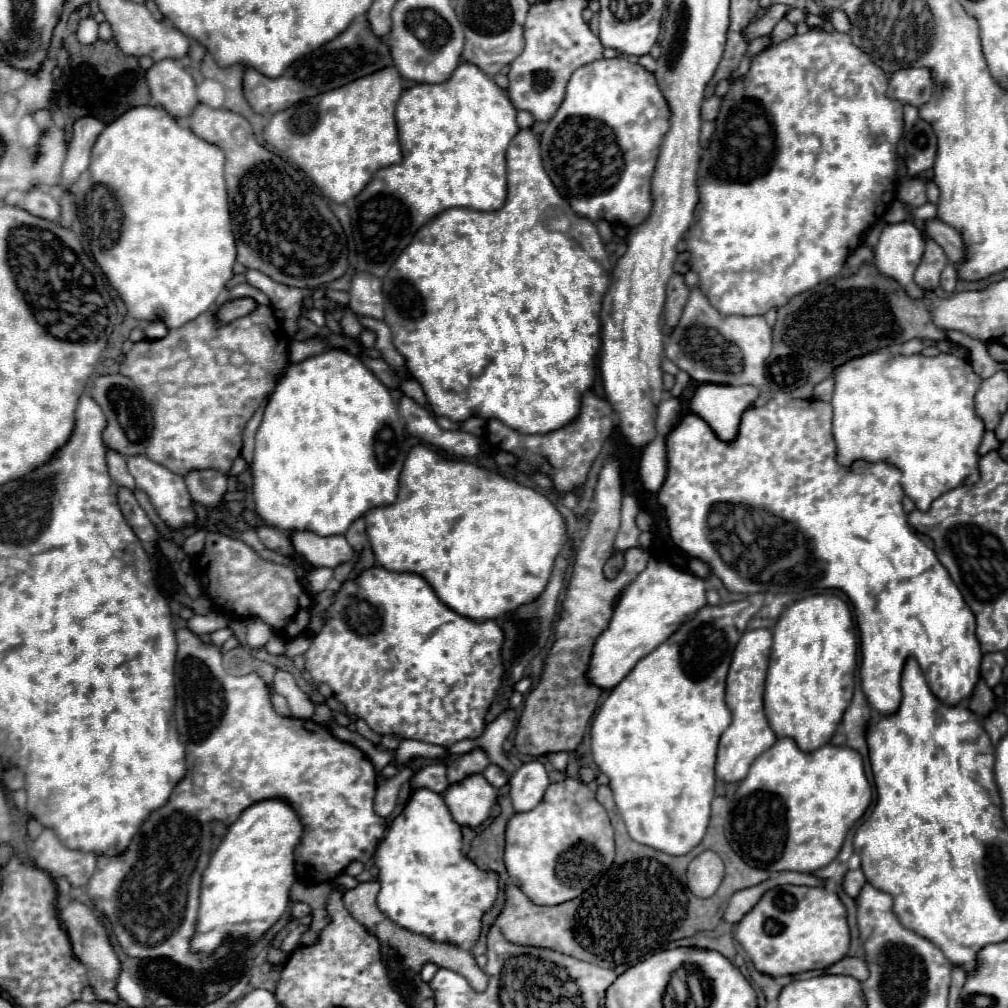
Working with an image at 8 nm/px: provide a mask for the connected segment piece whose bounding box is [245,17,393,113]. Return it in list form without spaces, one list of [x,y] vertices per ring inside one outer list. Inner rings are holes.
[[[357,17],[345,33],[341,33],[333,41],[325,43],[317,51],[295,61],[277,79],[269,79],[265,75],[261,75],[259,71],[247,69],[247,73],[245,73],[245,97],[247,97],[247,101],[255,113],[277,113],[277,111],[291,107],[293,103],[297,103],[301,99],[343,87],[355,79],[367,77],[371,73],[377,73],[377,71],[391,67],[391,65],[393,65],[393,59],[391,59],[391,47],[387,45],[387,41],[381,41],[381,37],[377,37],[371,31],[367,17]]]

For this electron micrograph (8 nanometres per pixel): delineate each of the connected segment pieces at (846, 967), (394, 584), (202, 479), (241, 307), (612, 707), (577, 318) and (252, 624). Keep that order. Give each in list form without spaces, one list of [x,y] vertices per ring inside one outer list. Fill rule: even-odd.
[[[843,957],[841,961],[837,961],[829,969],[825,969],[825,973],[827,975],[851,975],[857,981],[865,981],[865,975],[869,975],[865,961],[857,959],[857,957]]]
[[[383,567],[367,569],[355,581],[345,581],[329,611],[329,623],[313,637],[305,653],[305,667],[313,683],[327,683],[349,713],[365,719],[379,735],[417,739],[443,747],[461,739],[477,739],[483,733],[485,715],[501,687],[505,671],[501,659],[505,637],[495,621],[479,623],[461,617],[439,601],[421,575],[391,573]]]
[[[193,471],[193,475],[185,477],[185,483],[193,501],[207,509],[219,507],[227,493],[227,475],[219,471]]]
[[[233,299],[233,301],[223,303],[223,305],[219,307],[217,317],[219,317],[221,323],[229,323],[229,321],[241,317],[241,315],[247,315],[253,307],[255,307],[255,303],[253,303],[251,299]]]
[[[753,593],[751,597],[725,607],[703,607],[697,617],[683,623],[677,633],[643,657],[631,673],[613,687],[611,695],[595,713],[591,725],[593,759],[599,771],[609,777],[617,811],[637,843],[645,843],[667,855],[687,855],[701,843],[711,817],[711,801],[715,797],[715,757],[719,737],[731,725],[731,711],[725,705],[725,679],[731,651],[743,635],[747,621],[763,607],[763,601],[765,593]]]
[[[521,129],[507,151],[507,201],[503,209],[493,213],[469,213],[469,209],[447,209],[431,223],[421,227],[411,245],[397,257],[393,267],[383,279],[385,297],[385,323],[391,329],[395,349],[407,359],[411,375],[421,383],[431,409],[451,421],[465,421],[469,417],[499,419],[507,427],[523,435],[545,435],[557,431],[579,417],[581,395],[595,381],[595,357],[601,349],[601,299],[609,287],[611,261],[603,247],[593,221],[577,215],[569,203],[553,187],[549,175],[543,169],[539,141],[529,129]]]
[[[249,619],[247,621],[247,645],[251,649],[261,649],[265,647],[265,643],[275,635],[273,627],[269,627],[267,623],[261,623],[261,619]]]

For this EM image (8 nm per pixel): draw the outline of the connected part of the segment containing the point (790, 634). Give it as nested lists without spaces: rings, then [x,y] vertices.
[[[811,595],[783,609],[779,621],[773,627],[773,647],[765,683],[765,715],[775,735],[779,739],[785,735],[797,739],[797,745],[803,751],[815,751],[817,747],[829,743],[845,709],[851,703],[856,666],[857,635],[849,605],[841,597]]]

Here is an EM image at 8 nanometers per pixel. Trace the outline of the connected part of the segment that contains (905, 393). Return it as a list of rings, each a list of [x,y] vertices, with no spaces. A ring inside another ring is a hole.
[[[877,351],[877,353],[869,353],[863,355],[859,359],[853,359],[849,363],[845,363],[843,367],[839,367],[835,371],[835,393],[831,399],[833,405],[833,439],[837,443],[837,461],[843,467],[853,467],[853,463],[867,461],[867,463],[889,463],[893,467],[897,467],[901,471],[901,487],[905,491],[907,497],[911,497],[917,505],[919,511],[929,511],[931,503],[941,497],[943,493],[961,487],[965,483],[967,477],[971,475],[979,475],[979,445],[983,441],[983,433],[985,433],[985,425],[983,419],[975,413],[975,393],[981,385],[981,377],[971,369],[967,359],[961,359],[953,353],[939,353],[935,357],[925,357],[925,355],[897,355],[897,353],[887,353],[887,351]]]

